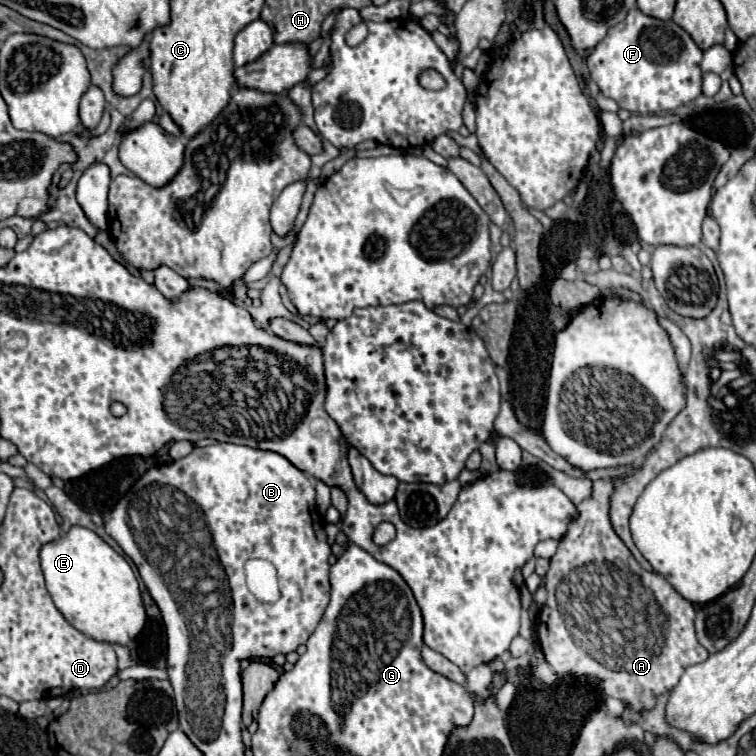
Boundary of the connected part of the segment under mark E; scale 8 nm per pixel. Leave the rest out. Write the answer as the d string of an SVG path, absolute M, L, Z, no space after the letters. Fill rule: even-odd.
M73 525L59 539L45 543L39 551L39 559L55 607L75 629L97 641L121 645L129 645L141 633L145 607L135 573L95 531Z

